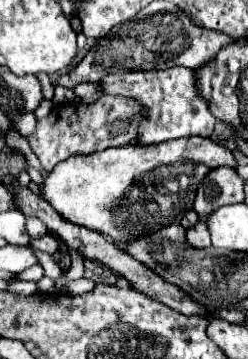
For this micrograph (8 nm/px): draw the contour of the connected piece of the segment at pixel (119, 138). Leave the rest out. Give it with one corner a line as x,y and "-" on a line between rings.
102,95
98,101
86,105
86,103
70,103
70,105
56,105
50,115
46,115
44,119
38,121
36,131
28,137
28,143
32,147
32,151
36,153
36,157
40,159
40,163
44,165
46,171
52,171
60,161
66,161
72,155
86,155
86,153
94,153
94,151
104,151
108,147
122,147
128,143
134,143
138,139
138,127
142,121
142,113
144,107
130,99
130,97
118,97
118,95

